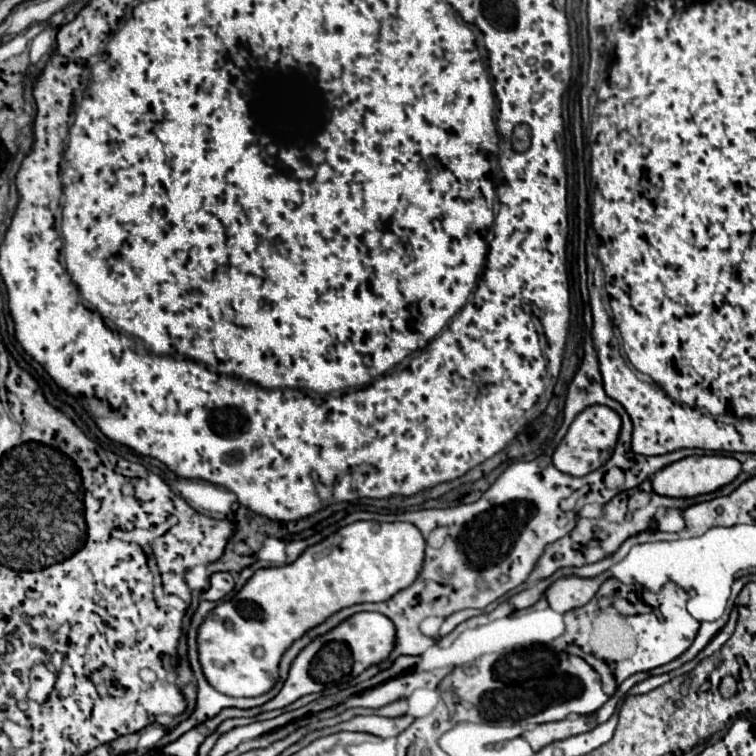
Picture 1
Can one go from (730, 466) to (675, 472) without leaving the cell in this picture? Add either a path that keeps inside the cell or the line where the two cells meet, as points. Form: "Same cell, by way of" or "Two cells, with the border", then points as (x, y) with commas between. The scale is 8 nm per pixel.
Same cell, by way of (703, 465)

